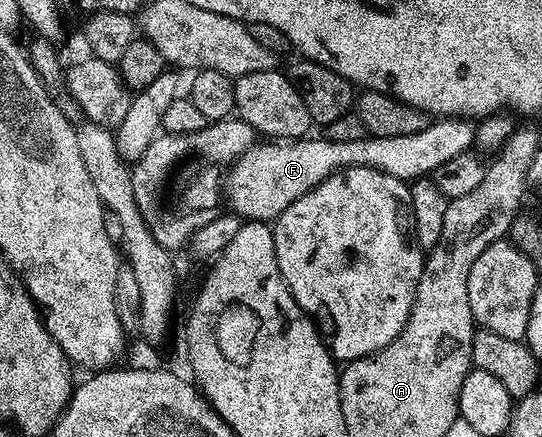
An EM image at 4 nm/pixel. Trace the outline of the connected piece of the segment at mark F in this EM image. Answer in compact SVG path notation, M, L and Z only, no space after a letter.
M438 118L424 130L420 130L420 134L404 134L404 138L380 138L367 134L356 142L332 142L325 138L319 140L299 138L293 142L262 142L266 144L258 142L229 165L224 176L224 200L230 203L229 211L239 218L273 222L278 219L280 213L288 210L288 206L292 206L292 202L296 202L296 198L308 194L308 190L324 182L324 178L328 178L333 172L341 172L344 168L371 168L384 174L392 174L398 180L407 182L429 177L436 170L436 166L444 166L448 158L456 158L456 154L471 151L474 130L475 125L469 119Z

